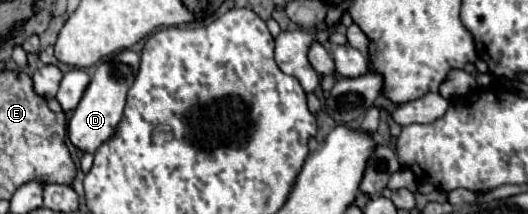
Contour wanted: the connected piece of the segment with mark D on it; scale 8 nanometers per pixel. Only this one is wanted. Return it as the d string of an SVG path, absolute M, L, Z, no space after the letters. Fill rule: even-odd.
M134 50L118 52L100 62L78 108L72 112L72 118L68 122L68 138L76 148L80 148L82 152L96 152L100 144L112 138L118 122L122 120L126 94L136 78L138 68L140 68L140 56Z

